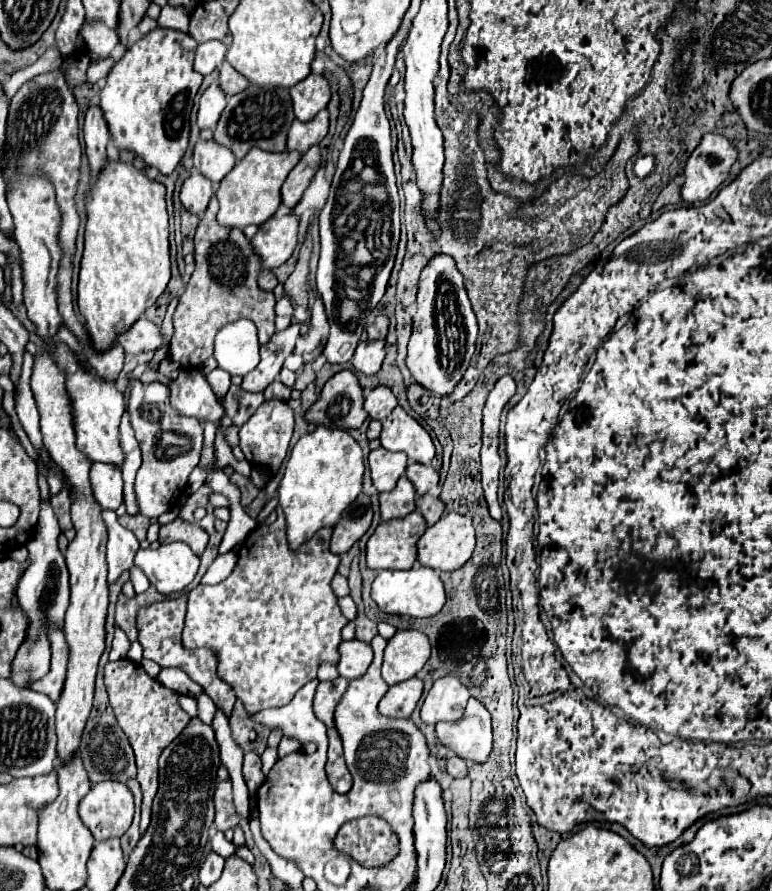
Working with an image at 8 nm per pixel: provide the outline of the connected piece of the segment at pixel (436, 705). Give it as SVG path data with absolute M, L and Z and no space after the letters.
M441 677L433 683L429 695L425 697L421 719L427 725L435 725L439 721L459 721L463 717L467 699L469 691L457 677Z

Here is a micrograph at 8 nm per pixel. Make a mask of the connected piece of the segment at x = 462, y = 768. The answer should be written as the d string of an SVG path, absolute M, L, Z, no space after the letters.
M453 755L451 759L447 759L447 773L449 773L451 777L465 777L465 775L467 775L467 765L465 765L465 761L463 761L461 757Z

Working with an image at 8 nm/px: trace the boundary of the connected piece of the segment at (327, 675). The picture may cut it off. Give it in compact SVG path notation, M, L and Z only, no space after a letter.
M321 663L319 665L319 669L317 669L317 679L335 679L335 677L339 677L339 673L337 673L337 667L333 665L333 663Z

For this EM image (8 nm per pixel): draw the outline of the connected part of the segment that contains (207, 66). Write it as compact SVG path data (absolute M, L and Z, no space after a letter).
M215 41L197 45L193 69L201 75L209 75L225 59L225 51L227 51L227 47L223 43L215 43Z

